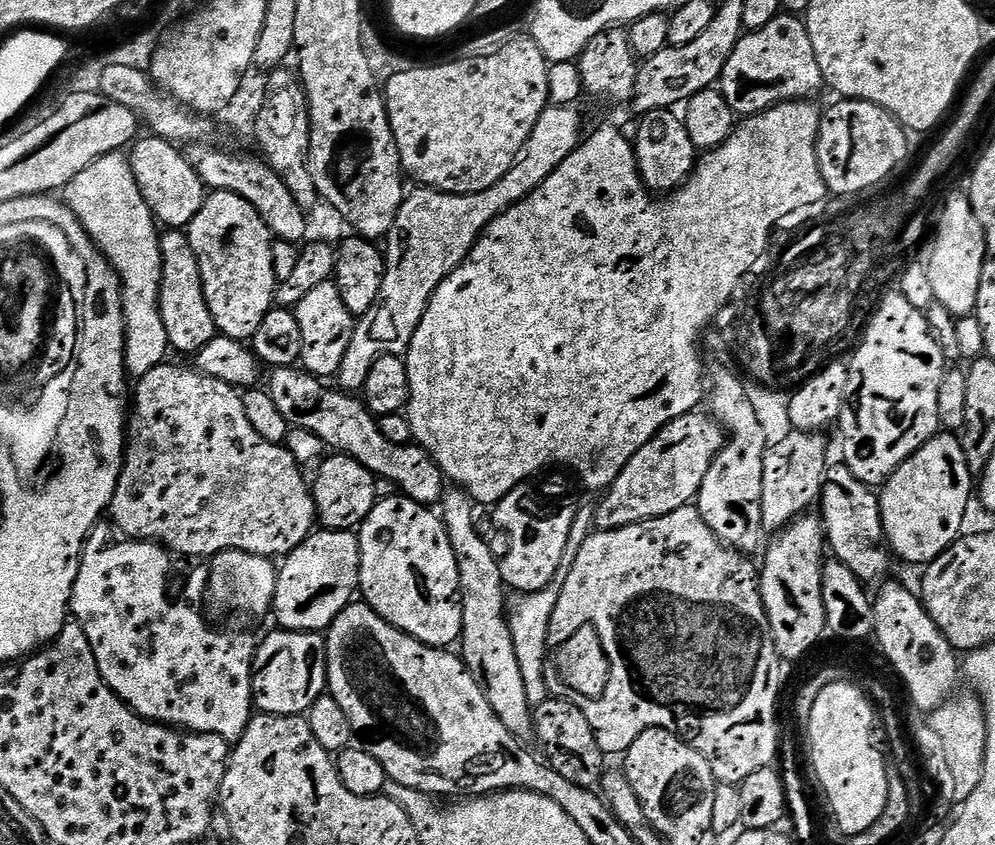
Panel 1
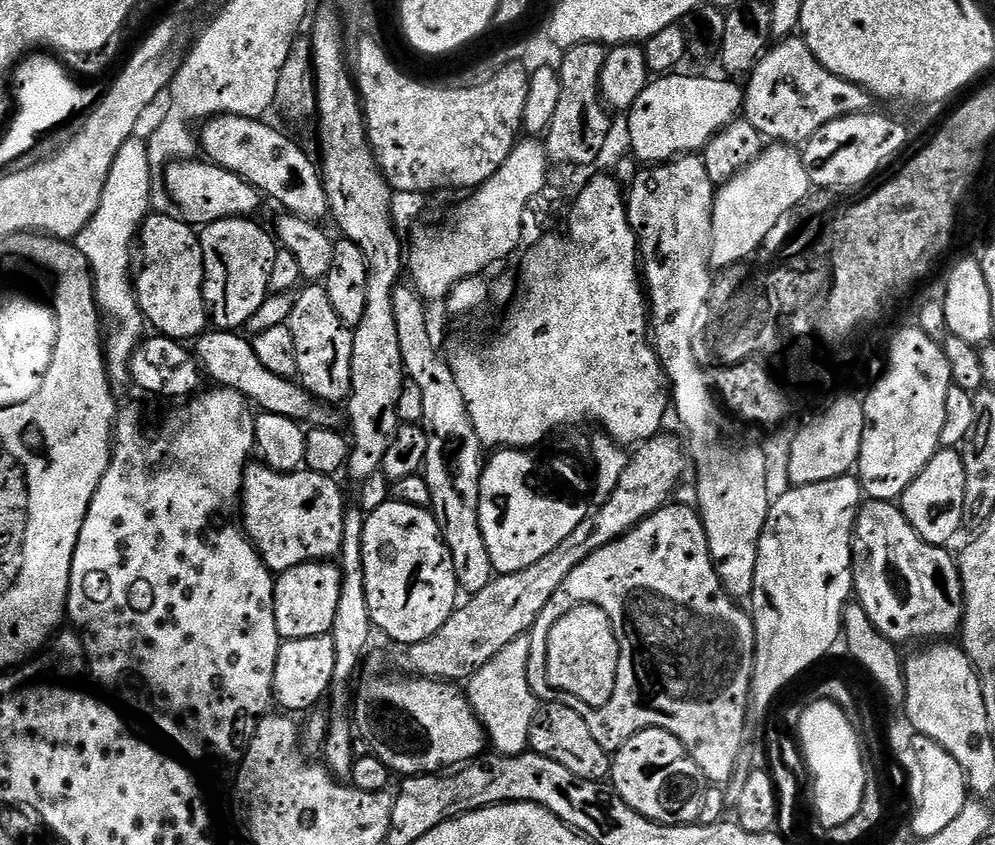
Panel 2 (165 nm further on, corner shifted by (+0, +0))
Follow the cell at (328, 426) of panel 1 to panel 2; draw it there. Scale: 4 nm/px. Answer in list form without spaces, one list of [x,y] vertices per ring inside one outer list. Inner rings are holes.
[[[208,330],[195,341],[194,355],[199,365],[207,375],[209,372],[216,379],[213,381],[217,385],[238,390],[257,409],[265,412],[282,414],[286,418],[301,422],[312,419],[312,422],[320,426],[332,426],[337,423],[336,416],[332,413],[335,411],[317,403],[304,389],[303,383],[274,374],[274,370],[266,370],[266,366],[262,366],[261,360],[258,359],[258,354],[254,354],[251,339],[247,335],[240,335],[244,334],[236,330]]]

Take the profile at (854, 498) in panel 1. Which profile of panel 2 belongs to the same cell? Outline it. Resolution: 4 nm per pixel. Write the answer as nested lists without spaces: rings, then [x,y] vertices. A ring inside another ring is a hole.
[[[865,499],[860,506],[860,513],[856,519],[856,529],[852,535],[852,586],[854,589],[855,599],[866,610],[866,614],[870,618],[870,622],[874,622],[874,626],[880,631],[881,636],[891,640],[897,646],[908,644],[911,640],[924,640],[920,642],[940,642],[945,638],[952,638],[952,635],[961,631],[964,623],[964,584],[960,581],[960,566],[955,555],[948,553],[947,547],[939,544],[931,544],[922,538],[922,534],[918,534],[918,530],[914,530],[914,526],[910,526],[910,522],[904,516],[903,510],[900,509],[899,503],[891,500],[870,500]]]

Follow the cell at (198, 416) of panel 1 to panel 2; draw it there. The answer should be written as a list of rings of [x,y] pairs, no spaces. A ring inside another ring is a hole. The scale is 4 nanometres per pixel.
[[[263,462],[249,463],[244,470],[244,521],[249,540],[274,574],[309,560],[339,557],[344,529],[344,492],[336,476],[307,470],[276,472]]]

